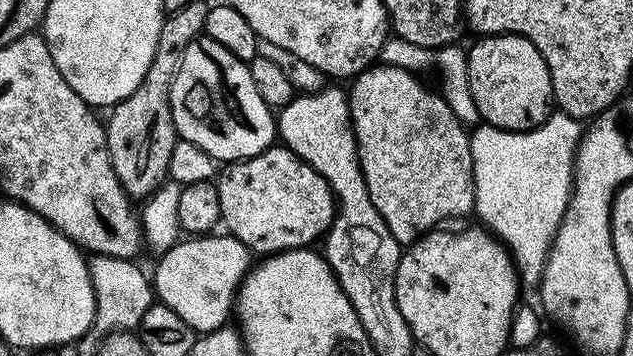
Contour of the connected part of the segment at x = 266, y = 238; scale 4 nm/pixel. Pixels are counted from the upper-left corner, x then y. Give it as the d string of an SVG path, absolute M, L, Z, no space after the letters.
M272 144L257 156L224 165L218 175L217 185L221 200L221 222L224 227L227 225L226 233L259 256L310 247L318 238L320 241L326 235L335 219L337 203L327 181L282 144Z

